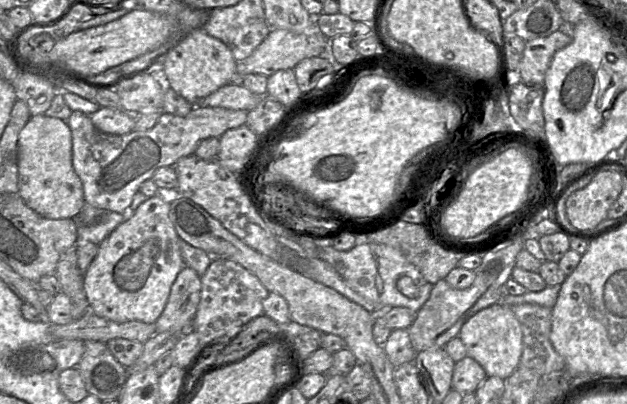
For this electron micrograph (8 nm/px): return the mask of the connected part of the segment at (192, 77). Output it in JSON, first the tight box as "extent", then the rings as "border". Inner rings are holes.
{"extent":[161,28,238,106],"border":[[[197,28],[187,34],[166,55],[161,79],[167,87],[184,97],[193,106],[220,87],[238,79],[236,61],[229,45]]]}

